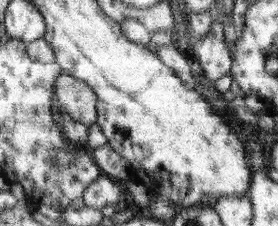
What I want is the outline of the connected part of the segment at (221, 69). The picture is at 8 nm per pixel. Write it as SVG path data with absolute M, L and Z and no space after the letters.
M215 18L213 30L207 38L191 44L196 60L203 70L203 76L213 84L215 80L223 78L232 72L234 58L225 44L225 30L221 22Z

